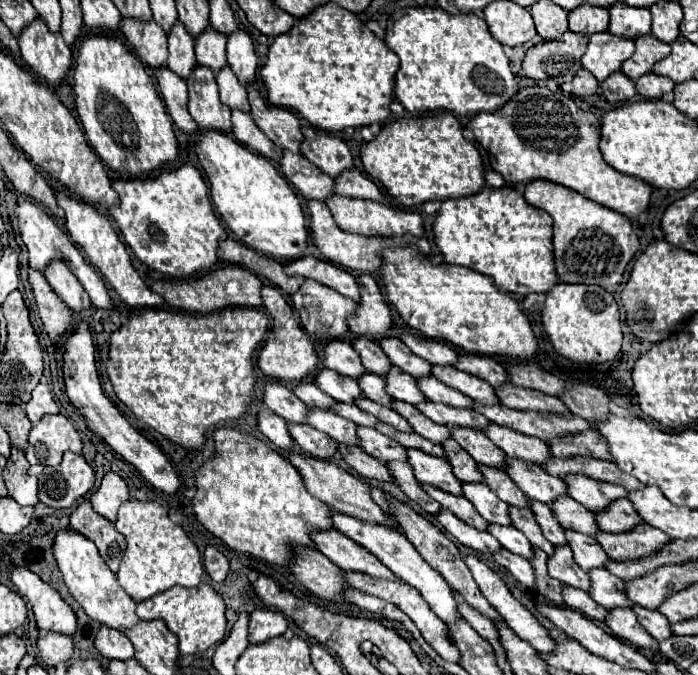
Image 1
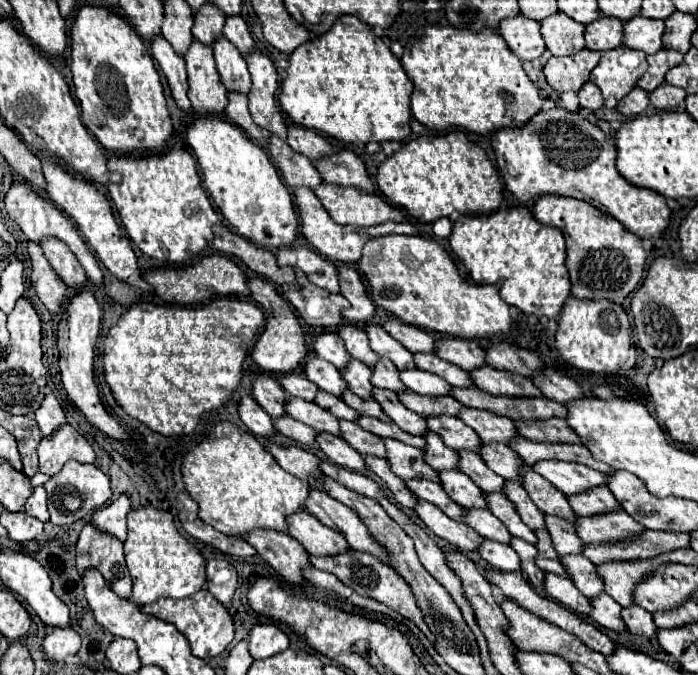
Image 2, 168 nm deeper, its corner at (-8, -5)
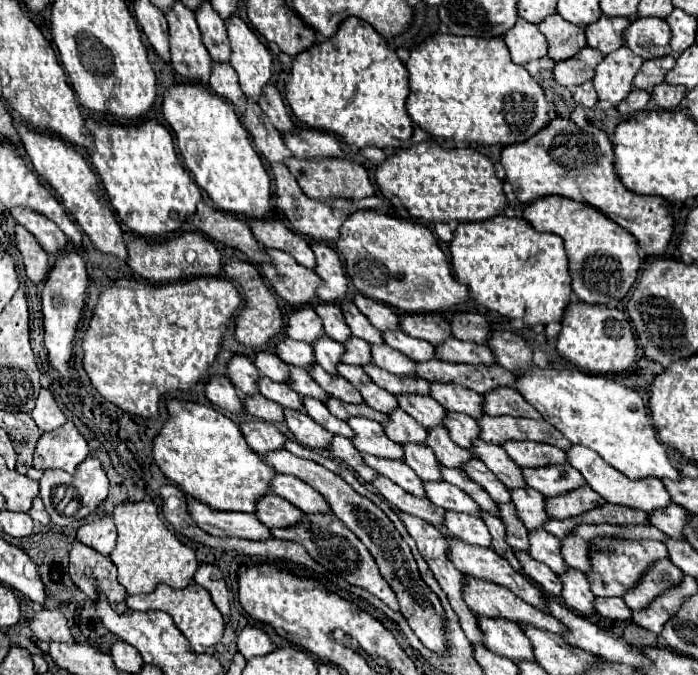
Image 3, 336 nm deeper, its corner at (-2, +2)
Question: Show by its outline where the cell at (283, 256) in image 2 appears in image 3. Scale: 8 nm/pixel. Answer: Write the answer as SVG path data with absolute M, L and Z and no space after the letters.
M249 220L249 228L253 230L257 242L263 248L277 248L287 254L291 254L301 266L313 270L315 268L315 256L309 248L307 240L299 236L297 232L289 230L279 220Z

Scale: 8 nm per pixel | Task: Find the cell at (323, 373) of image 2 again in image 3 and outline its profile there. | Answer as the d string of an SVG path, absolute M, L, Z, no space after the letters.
M281 334L275 342L275 352L287 362L287 364L293 364L293 366L299 366L299 368L311 368L311 364L315 362L313 358L313 348L305 342L297 342L297 340L291 340L289 336Z

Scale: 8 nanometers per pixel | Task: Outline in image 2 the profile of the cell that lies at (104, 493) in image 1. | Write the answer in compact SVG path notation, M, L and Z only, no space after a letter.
M123 493L115 501L111 501L109 505L97 509L95 515L91 517L91 523L97 529L103 529L103 531L111 533L113 537L125 541L125 537L127 537L127 513L129 511L131 511L131 499L127 493Z

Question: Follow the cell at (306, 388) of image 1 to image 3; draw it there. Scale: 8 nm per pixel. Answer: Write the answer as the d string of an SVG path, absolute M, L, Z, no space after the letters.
M261 350L255 354L253 362L261 374L265 374L267 378L271 378L275 382L285 382L289 376L289 366L275 352Z

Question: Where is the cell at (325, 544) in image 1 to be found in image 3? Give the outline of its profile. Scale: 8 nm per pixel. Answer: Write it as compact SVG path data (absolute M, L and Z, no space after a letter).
M271 492L257 500L255 512L257 512L257 518L269 528L293 526L305 518L305 514L301 510L297 510L293 504L285 502L285 498L279 498Z

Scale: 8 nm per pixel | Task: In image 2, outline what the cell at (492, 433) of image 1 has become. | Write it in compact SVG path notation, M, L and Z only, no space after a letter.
M465 407L459 413L459 419L465 425L473 427L483 443L505 443L505 445L509 445L515 437L519 437L515 423L511 419L495 415L495 413Z

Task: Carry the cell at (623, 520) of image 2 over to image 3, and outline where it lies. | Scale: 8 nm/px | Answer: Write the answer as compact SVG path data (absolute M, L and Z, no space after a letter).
M581 486L577 490L571 490L569 494L545 498L547 514L559 520L571 518L575 514L583 514L587 510L593 510L599 504L605 504L605 500L597 492L593 492L589 486Z

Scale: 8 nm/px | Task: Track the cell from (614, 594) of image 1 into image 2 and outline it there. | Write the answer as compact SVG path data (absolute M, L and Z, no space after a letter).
M567 555L567 557L561 557L561 563L571 573L573 583L585 597L591 599L591 597L597 597L599 593L603 593L603 579L595 573L595 565L591 561L587 561L587 557Z

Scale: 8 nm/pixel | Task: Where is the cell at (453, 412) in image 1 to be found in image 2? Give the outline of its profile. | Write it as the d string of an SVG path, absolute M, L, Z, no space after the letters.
M413 391L407 393L399 393L399 399L403 401L403 405L415 413L419 413L421 417L439 417L439 415L453 415L457 417L457 413L463 411L463 405L459 405L459 401L455 401L453 397L427 397L427 395L417 395Z

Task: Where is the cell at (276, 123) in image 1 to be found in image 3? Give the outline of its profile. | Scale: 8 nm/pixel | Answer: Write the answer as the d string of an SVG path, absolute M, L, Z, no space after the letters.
M235 14L227 20L227 34L231 42L231 66L239 74L245 96L257 102L265 82L271 78L271 54L255 32Z

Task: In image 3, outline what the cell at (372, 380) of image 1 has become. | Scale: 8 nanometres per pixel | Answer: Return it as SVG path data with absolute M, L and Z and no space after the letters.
M327 336L319 338L315 344L313 344L313 356L315 356L315 362L327 370L329 374L337 374L337 364L341 362L341 354L343 354L343 346Z

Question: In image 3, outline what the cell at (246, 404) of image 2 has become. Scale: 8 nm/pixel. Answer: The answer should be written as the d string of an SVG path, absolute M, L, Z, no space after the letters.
M213 374L207 378L205 396L211 404L225 408L229 412L241 412L243 410L243 402L241 402L237 390L229 382L229 378L223 374Z

